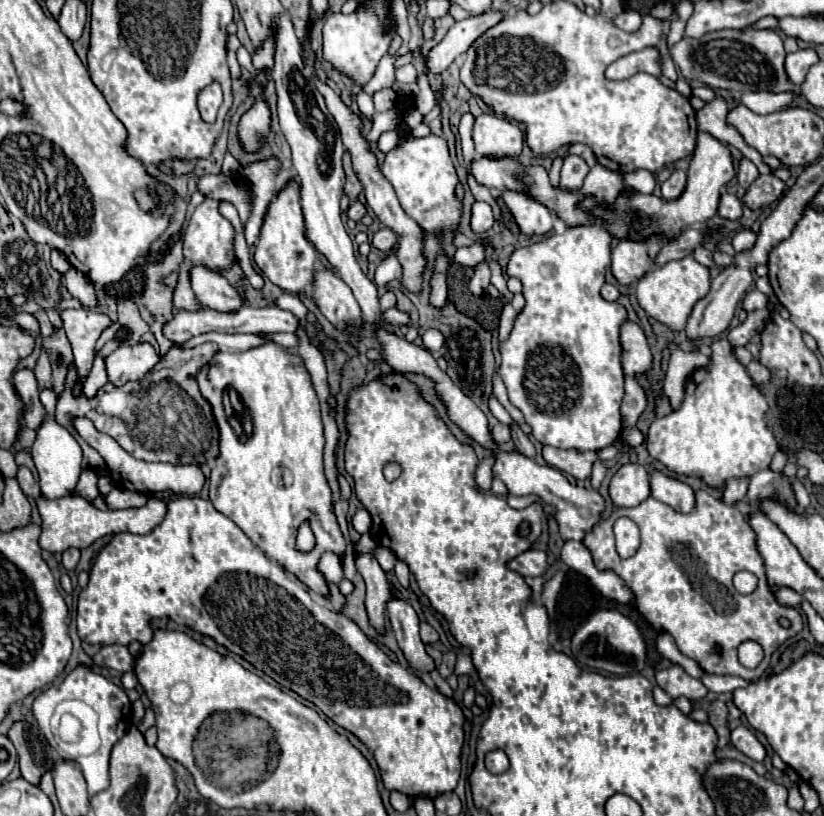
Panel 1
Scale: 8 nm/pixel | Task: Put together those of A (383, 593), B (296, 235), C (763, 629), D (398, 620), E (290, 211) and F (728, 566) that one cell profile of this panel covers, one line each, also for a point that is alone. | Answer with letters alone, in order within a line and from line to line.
A
B E
C F
D

